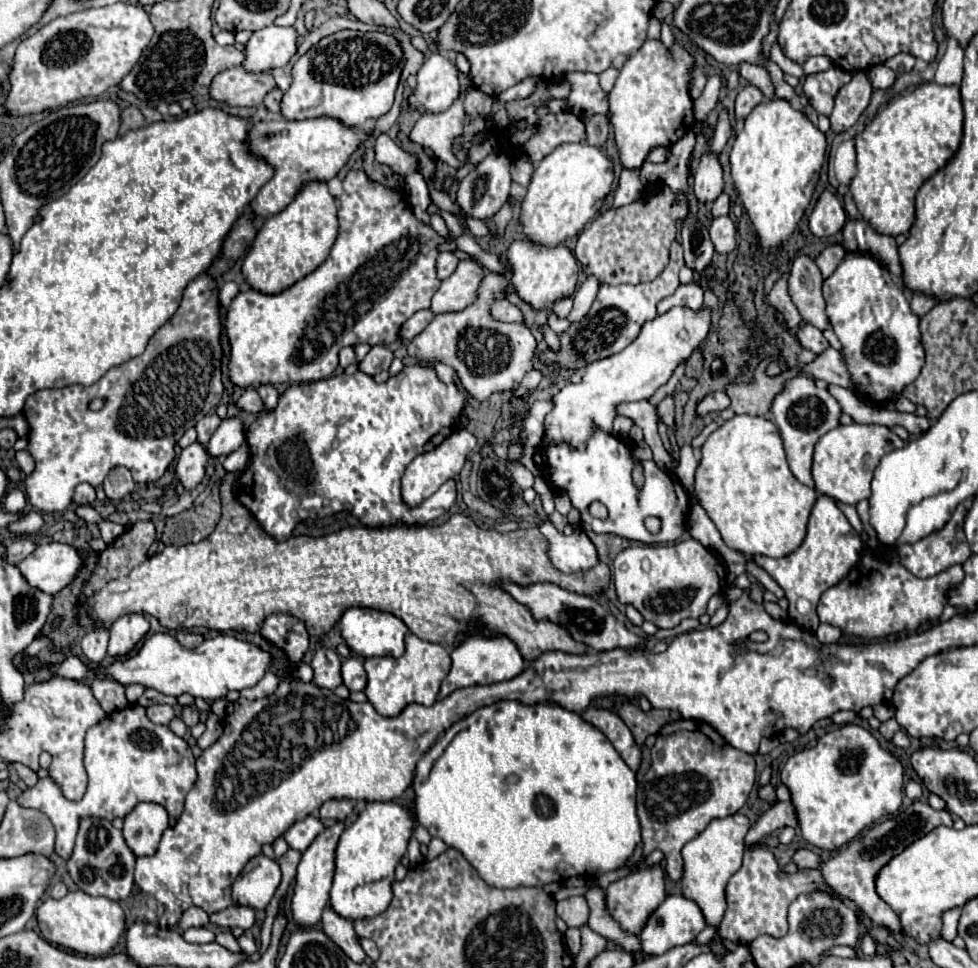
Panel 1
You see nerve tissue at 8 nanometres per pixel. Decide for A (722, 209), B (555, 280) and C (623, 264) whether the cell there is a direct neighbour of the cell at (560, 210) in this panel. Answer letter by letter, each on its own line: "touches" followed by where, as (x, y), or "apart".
A: apart
B: touches (540, 246)
C: touches (587, 222)

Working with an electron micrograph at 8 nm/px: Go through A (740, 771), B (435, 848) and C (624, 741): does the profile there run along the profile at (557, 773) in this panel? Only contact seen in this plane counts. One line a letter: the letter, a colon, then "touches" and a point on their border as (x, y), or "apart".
A: touches (637, 814)
B: touches (441, 839)
C: touches (609, 741)

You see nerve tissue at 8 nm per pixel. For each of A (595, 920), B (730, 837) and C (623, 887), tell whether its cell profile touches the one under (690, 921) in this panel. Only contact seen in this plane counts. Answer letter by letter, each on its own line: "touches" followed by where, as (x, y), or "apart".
A: touches (640, 943)
B: touches (697, 907)
C: touches (651, 914)

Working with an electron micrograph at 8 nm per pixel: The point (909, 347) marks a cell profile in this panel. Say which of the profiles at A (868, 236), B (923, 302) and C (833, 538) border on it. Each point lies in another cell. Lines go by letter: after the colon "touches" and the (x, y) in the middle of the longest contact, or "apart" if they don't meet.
A: touches (877, 261)
B: touches (912, 309)
C: apart

